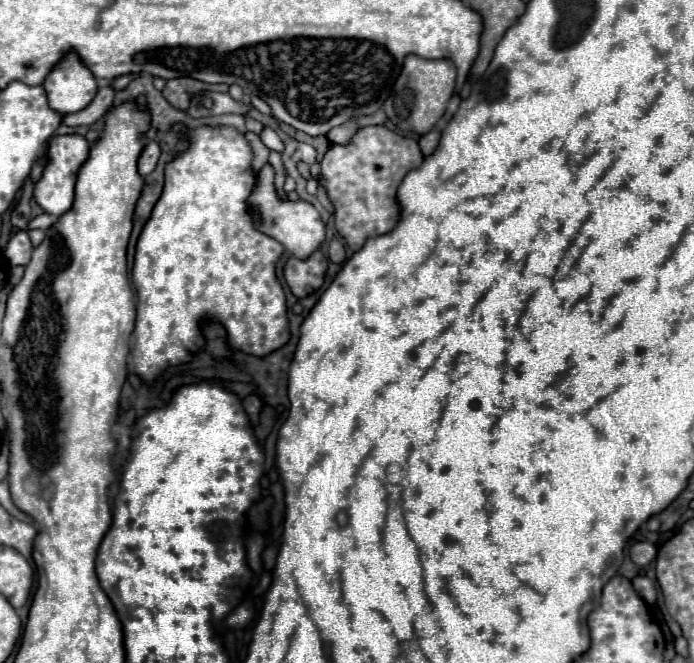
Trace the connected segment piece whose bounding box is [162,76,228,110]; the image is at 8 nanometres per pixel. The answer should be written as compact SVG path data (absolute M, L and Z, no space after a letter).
M174 78L168 80L162 96L168 100L168 104L176 110L186 110L190 106L190 98L196 92L204 92L204 90L228 90L228 84L206 84L206 82L198 82L194 78Z

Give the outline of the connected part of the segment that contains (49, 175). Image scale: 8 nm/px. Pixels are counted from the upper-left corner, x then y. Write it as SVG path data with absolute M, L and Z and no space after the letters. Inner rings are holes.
M66 134L66 136L54 136L48 144L48 162L44 166L42 178L34 186L34 198L42 206L44 212L52 216L62 216L72 208L74 202L74 184L80 166L88 160L90 144L80 134Z

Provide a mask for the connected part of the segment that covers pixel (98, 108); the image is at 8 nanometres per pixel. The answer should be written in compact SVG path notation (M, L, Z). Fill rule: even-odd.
M102 86L98 90L96 98L84 110L64 116L62 118L62 124L66 124L66 126L90 126L90 124L98 122L110 110L112 100L114 100L114 88Z

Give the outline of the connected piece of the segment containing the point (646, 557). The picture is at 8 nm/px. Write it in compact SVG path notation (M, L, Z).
M636 542L630 546L630 558L638 566L648 566L656 558L656 546L650 542Z

